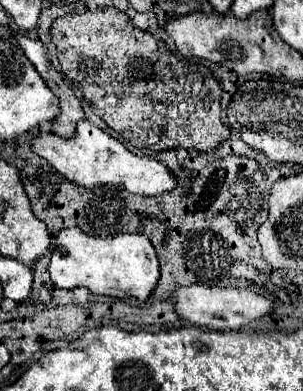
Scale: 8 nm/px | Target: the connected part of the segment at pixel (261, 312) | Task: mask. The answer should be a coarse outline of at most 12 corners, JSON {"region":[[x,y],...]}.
{"region":[[179,287],[181,319],[239,331],[273,303],[235,287]]}

